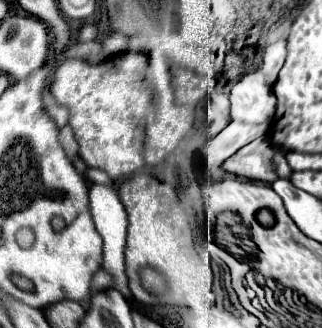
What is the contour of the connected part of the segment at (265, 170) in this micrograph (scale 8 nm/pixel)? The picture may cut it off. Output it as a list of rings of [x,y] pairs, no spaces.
[[[266,135],[244,145],[240,151],[228,157],[222,163],[222,169],[234,175],[264,181],[264,183],[274,183],[278,179],[272,143]]]

